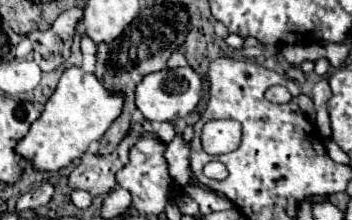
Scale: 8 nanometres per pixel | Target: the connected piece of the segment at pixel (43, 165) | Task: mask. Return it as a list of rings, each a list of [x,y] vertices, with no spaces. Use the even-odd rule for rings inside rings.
[[[69,67],[45,103],[41,117],[31,125],[25,139],[17,143],[17,153],[31,161],[39,171],[59,171],[71,161],[79,159],[87,147],[101,139],[109,125],[119,117],[123,109],[123,91],[107,89],[93,73],[85,73],[81,67]]]

